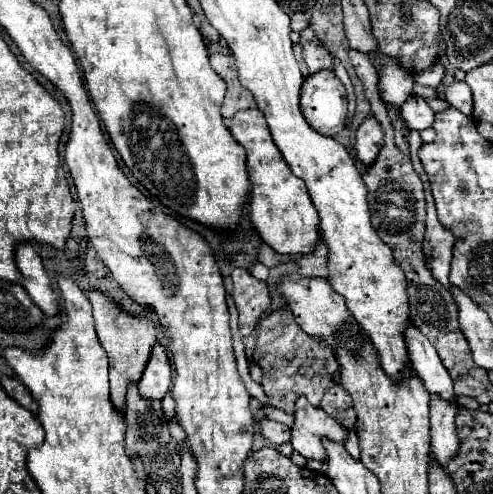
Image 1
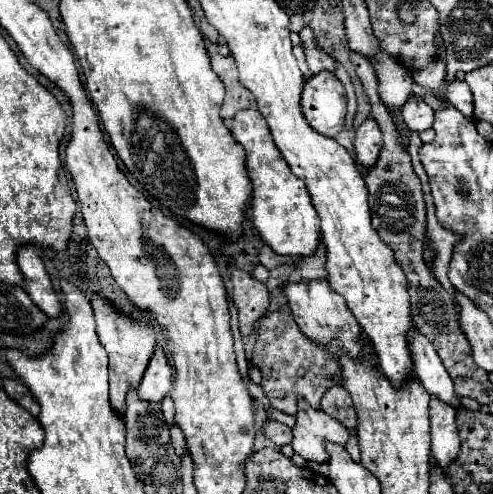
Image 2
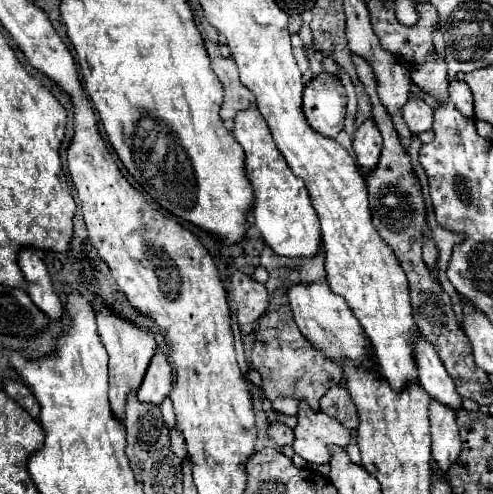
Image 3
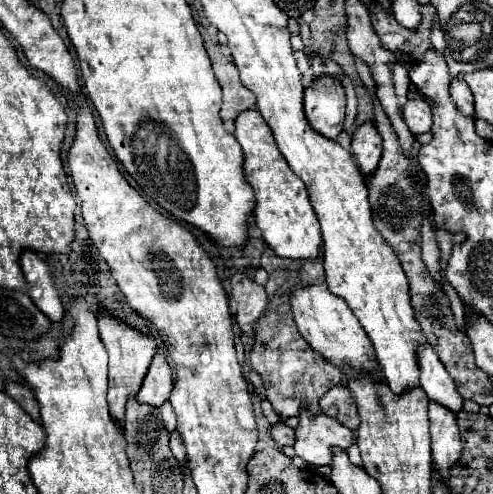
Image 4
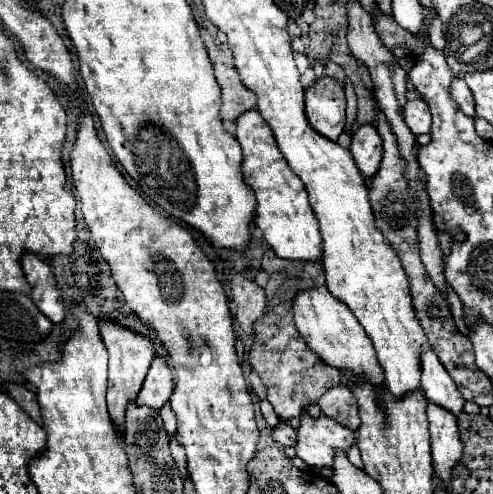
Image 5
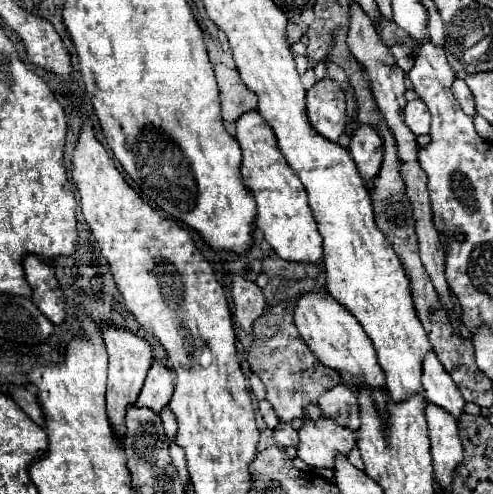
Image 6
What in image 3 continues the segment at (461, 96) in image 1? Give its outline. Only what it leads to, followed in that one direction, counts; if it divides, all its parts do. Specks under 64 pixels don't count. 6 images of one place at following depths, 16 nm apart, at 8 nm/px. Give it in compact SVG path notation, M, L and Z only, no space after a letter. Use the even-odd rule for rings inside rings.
M454 78L450 82L450 100L456 104L456 108L464 114L464 116L474 116L474 100L472 100L472 92L468 88L468 84L464 80Z

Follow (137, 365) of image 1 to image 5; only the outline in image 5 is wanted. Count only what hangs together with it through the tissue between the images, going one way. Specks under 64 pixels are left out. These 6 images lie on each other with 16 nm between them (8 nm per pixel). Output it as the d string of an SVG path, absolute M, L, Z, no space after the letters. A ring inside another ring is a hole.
M102 320L100 322L100 334L102 334L102 340L106 344L106 350L108 350L108 356L110 356L110 364L108 364L108 416L112 420L112 424L124 434L124 412L126 412L126 404L128 402L134 402L140 388L142 388L142 382L144 382L144 376L152 364L152 358L154 358L154 344L150 340L146 340L144 336L138 336L136 332L132 330L126 330L110 320Z

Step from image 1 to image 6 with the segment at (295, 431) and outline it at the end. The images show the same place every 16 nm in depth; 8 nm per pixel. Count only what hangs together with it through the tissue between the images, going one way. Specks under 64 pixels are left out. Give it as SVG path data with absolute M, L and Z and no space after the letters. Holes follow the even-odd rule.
M304 418L304 426L300 432L298 458L302 458L312 468L330 468L334 470L334 460L338 454L348 456L348 452L356 446L356 432L340 428L334 420L308 420Z

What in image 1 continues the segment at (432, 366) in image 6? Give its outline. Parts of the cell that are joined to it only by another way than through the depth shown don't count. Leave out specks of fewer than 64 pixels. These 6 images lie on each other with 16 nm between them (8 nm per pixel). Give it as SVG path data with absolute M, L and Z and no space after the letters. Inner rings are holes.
M414 326L408 328L406 344L410 350L412 366L414 366L416 374L422 378L426 390L430 394L444 398L446 402L458 404L458 398L456 398L454 388L452 388L452 378L448 376L440 356L436 354L434 346L424 338L424 334L420 334Z

